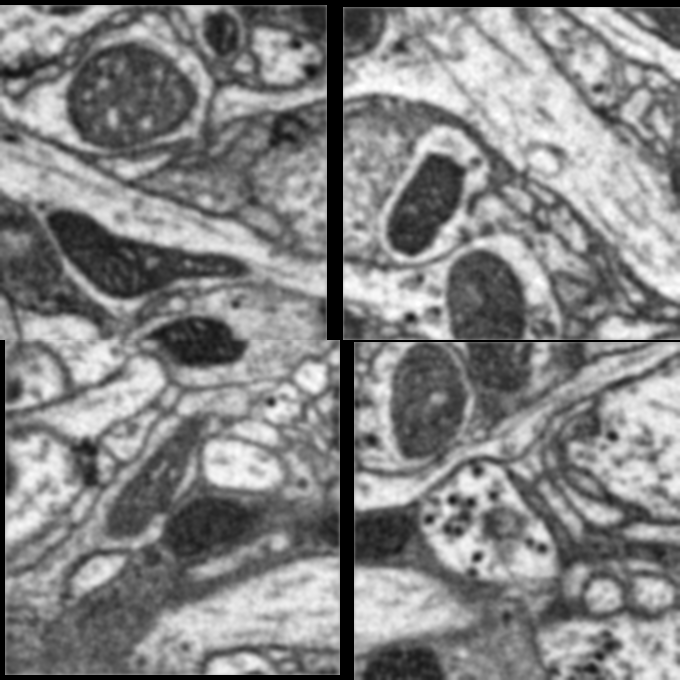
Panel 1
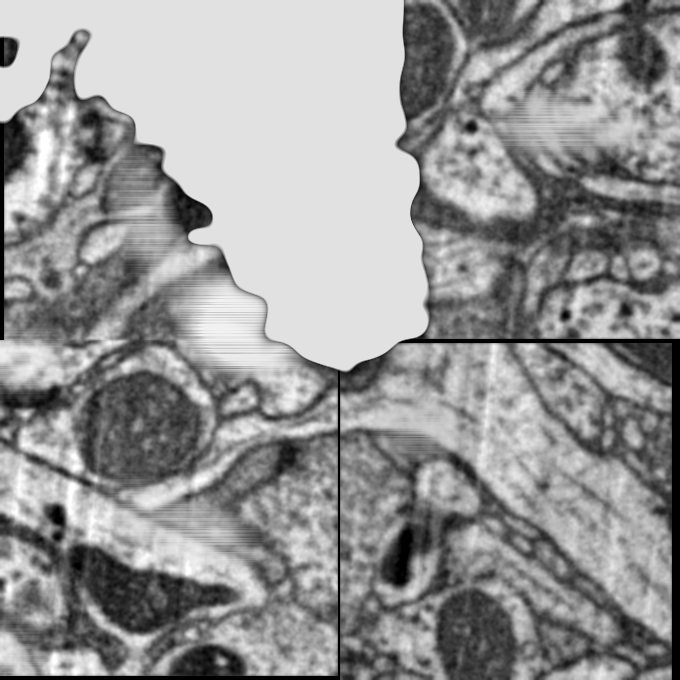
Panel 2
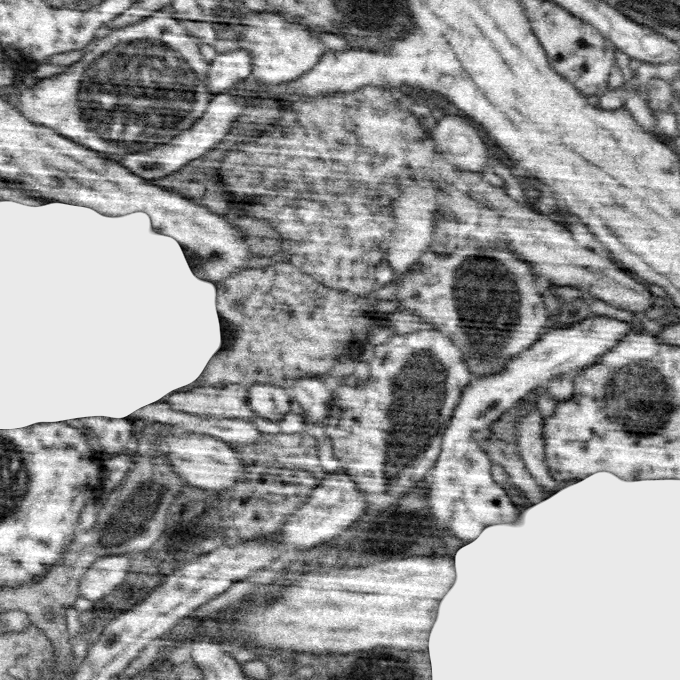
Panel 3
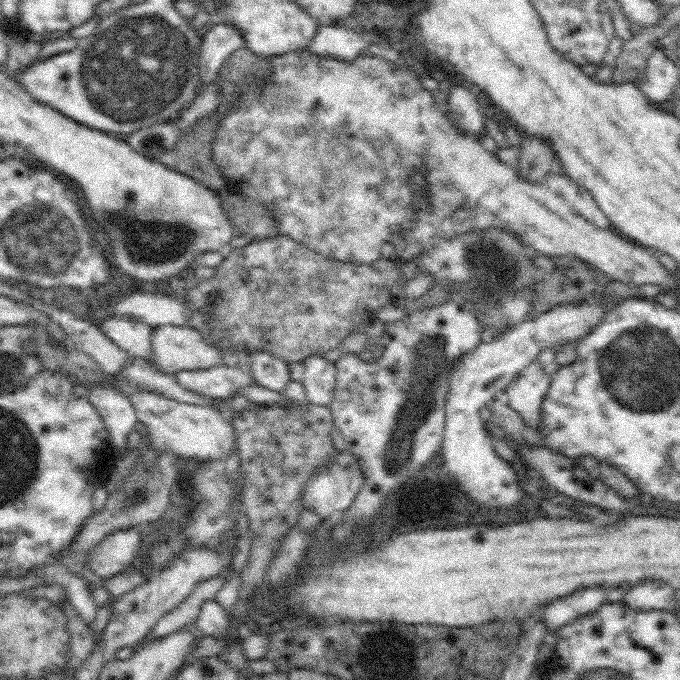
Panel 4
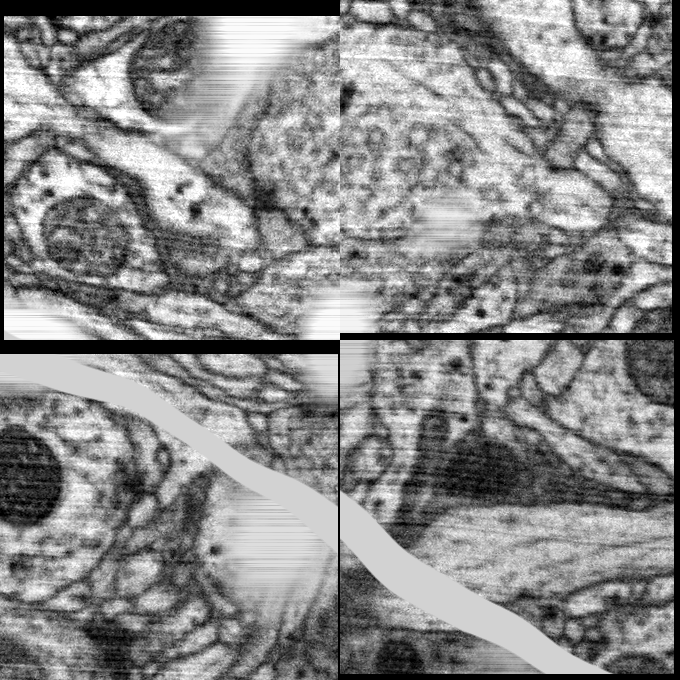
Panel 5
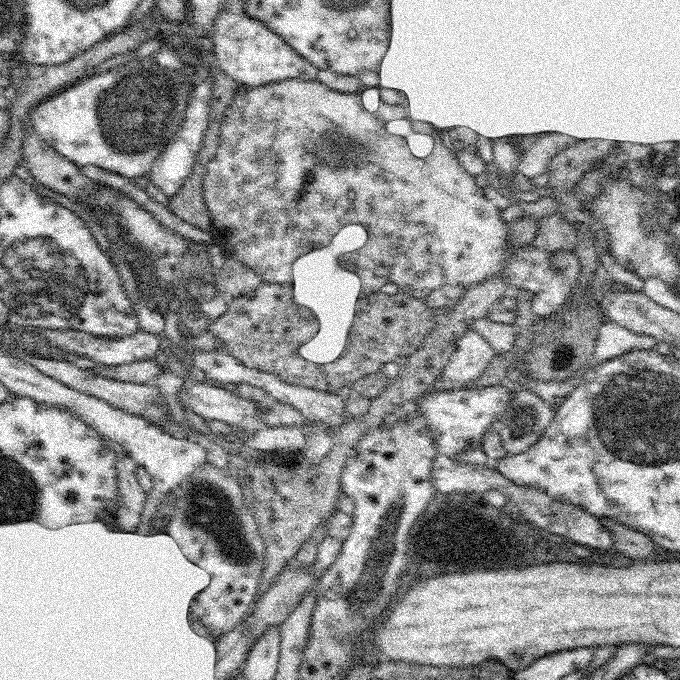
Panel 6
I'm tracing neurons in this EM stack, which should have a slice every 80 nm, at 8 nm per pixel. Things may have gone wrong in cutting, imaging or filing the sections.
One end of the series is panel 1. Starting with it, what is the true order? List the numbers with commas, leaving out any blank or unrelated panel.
1, 2, 3, 4, 5, 6

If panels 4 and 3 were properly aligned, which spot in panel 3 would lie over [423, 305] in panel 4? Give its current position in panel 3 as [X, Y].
[418, 333]

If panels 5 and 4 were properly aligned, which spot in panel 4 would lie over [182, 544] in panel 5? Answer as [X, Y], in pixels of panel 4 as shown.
[160, 523]

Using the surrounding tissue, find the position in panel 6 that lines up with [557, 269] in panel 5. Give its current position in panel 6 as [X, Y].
[528, 334]

